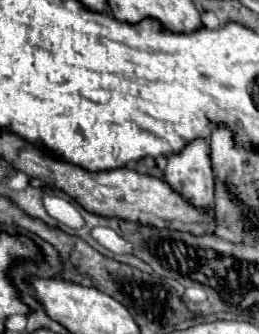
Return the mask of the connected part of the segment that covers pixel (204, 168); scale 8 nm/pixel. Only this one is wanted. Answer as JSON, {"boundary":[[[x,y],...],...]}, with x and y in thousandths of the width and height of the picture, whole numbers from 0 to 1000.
{"boundary":[[[745,416],[691,458],[660,458],[637,494],[637,542],[776,626],[822,620],[830,524],[799,434],[799,416]]]}

